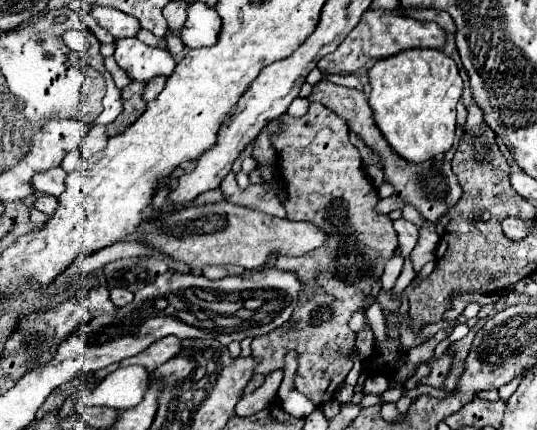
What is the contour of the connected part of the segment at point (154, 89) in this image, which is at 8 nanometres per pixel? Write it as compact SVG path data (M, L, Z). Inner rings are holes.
M161 76L161 78L157 78L157 80L151 80L151 82L145 86L145 90L143 90L143 100L145 100L145 102L151 102L151 100L163 90L165 82L167 82L165 76Z

